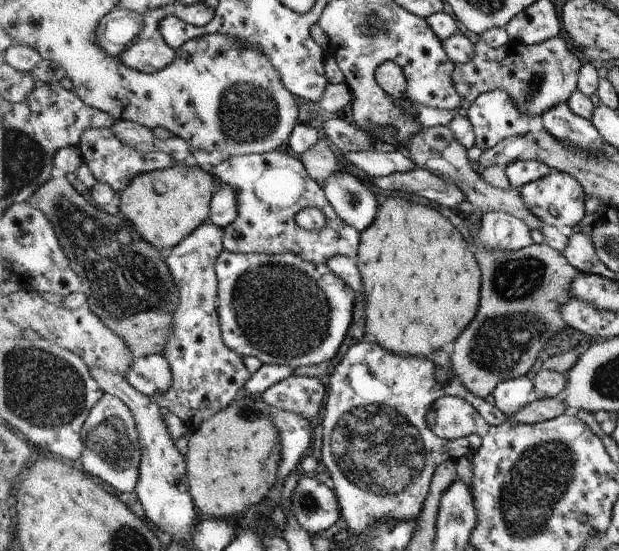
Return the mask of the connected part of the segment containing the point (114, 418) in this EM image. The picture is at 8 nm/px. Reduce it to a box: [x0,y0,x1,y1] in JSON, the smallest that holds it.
[80,393,143,493]

